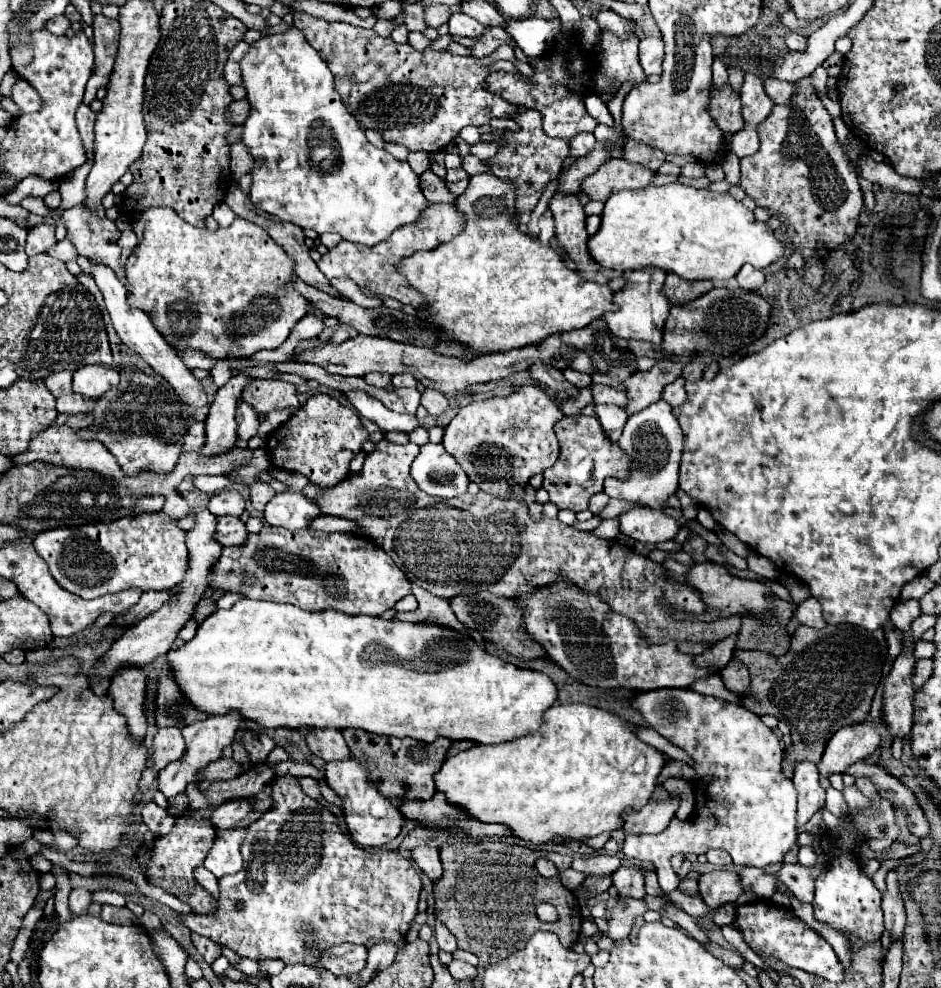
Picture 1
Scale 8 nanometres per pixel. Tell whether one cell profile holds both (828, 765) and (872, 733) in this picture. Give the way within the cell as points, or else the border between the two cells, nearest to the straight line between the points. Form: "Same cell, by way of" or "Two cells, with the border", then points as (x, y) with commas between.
Same cell, by way of (848, 751)

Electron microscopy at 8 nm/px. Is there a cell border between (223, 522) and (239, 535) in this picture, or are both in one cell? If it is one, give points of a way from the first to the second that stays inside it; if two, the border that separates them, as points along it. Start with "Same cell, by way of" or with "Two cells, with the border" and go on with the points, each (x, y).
Same cell, by way of (226, 529), (240, 528)

